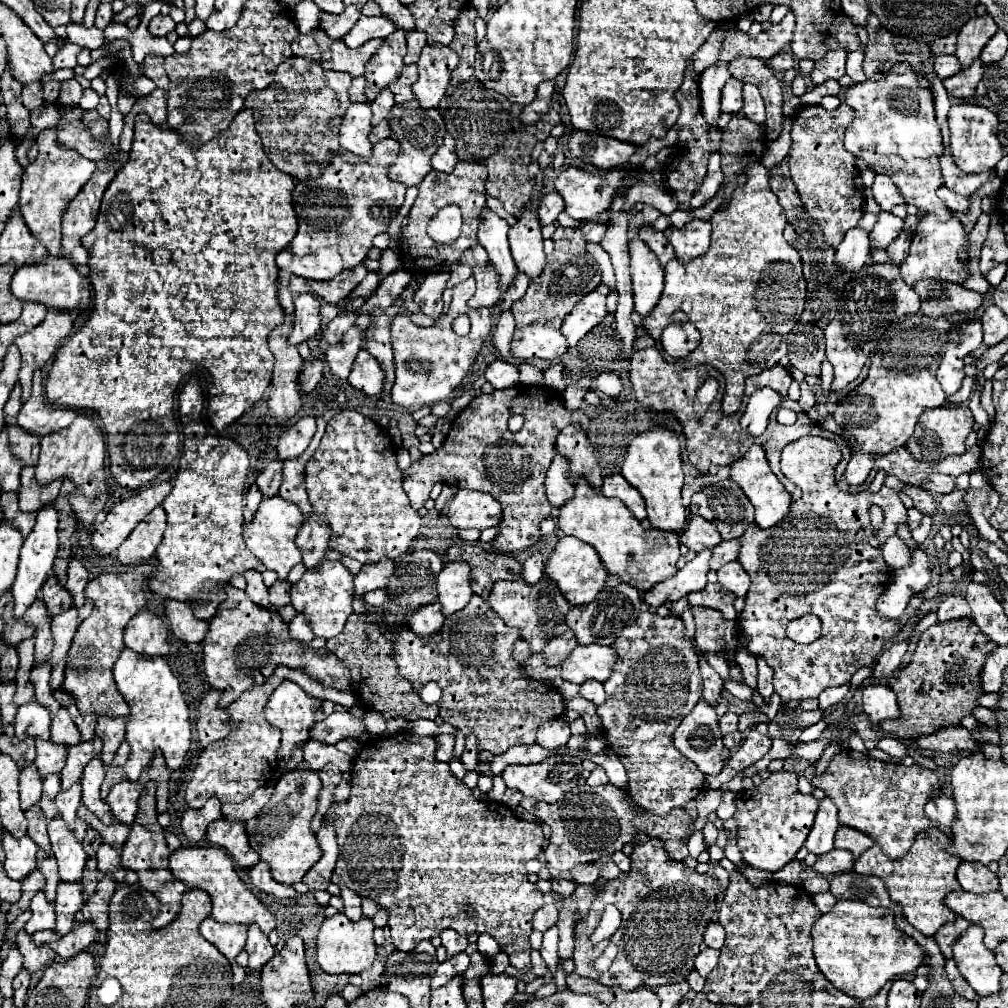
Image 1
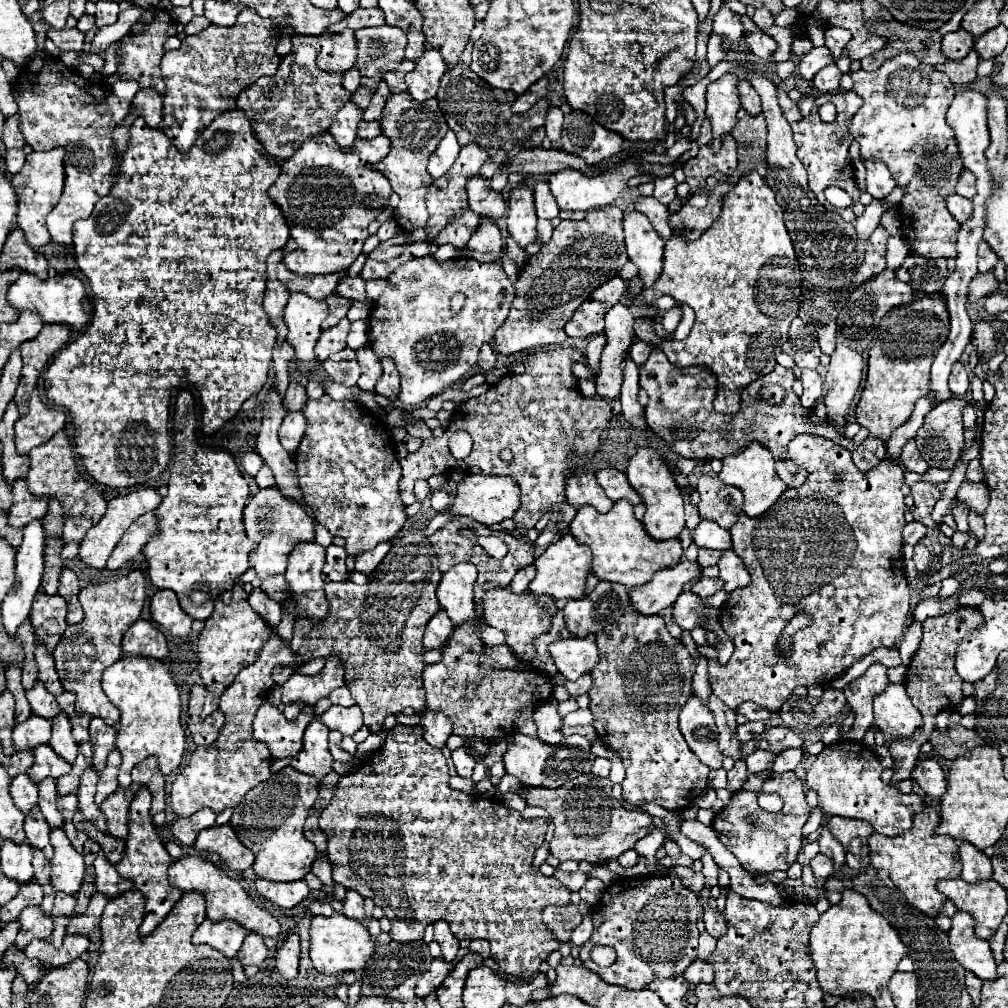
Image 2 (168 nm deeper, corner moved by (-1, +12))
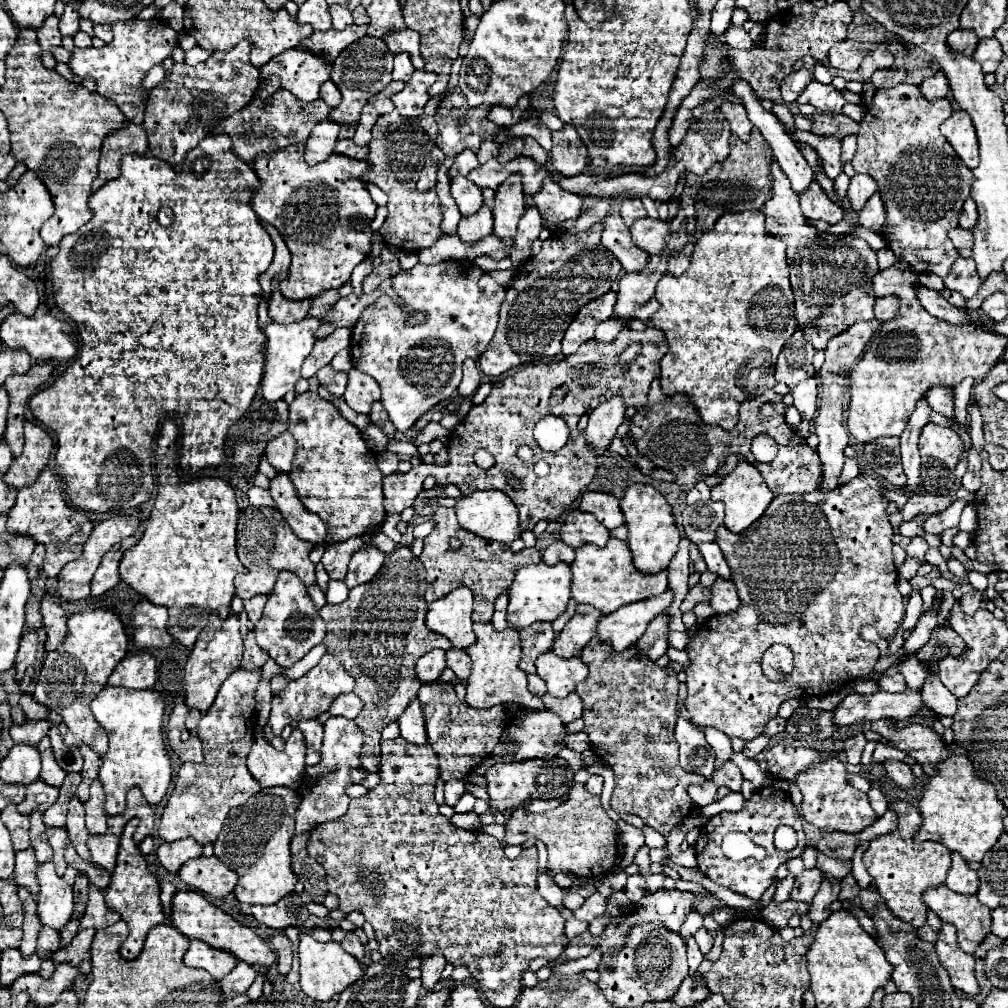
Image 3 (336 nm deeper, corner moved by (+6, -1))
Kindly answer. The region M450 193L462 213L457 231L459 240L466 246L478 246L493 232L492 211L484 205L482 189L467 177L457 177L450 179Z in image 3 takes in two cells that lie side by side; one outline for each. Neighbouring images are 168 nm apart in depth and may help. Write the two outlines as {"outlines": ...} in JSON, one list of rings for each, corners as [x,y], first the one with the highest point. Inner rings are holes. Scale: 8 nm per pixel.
{"outlines":[[[[467,177],[450,179],[450,193],[456,201],[462,217],[475,215],[485,204],[482,189]]],[[[483,205],[473,216],[462,217],[458,223],[457,236],[466,246],[478,246],[485,236],[493,232],[493,215],[487,205]]]]}

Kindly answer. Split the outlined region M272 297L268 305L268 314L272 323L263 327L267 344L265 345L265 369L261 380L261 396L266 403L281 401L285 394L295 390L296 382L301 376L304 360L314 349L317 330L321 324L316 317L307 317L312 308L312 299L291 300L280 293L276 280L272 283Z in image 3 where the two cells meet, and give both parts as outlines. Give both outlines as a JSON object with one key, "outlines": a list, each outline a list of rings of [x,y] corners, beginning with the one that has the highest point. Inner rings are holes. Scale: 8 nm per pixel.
{"outlines":[[[[276,280],[272,283],[272,297],[268,305],[268,314],[274,322],[290,324],[307,318],[312,308],[312,299],[291,300],[280,293]]],[[[307,317],[290,324],[280,324],[274,322],[263,327],[263,333],[266,335],[267,344],[265,345],[265,369],[261,380],[261,396],[266,403],[281,401],[285,394],[295,390],[296,382],[301,376],[301,369],[304,360],[314,349],[317,341],[317,330],[320,326],[320,319],[316,317]]]]}

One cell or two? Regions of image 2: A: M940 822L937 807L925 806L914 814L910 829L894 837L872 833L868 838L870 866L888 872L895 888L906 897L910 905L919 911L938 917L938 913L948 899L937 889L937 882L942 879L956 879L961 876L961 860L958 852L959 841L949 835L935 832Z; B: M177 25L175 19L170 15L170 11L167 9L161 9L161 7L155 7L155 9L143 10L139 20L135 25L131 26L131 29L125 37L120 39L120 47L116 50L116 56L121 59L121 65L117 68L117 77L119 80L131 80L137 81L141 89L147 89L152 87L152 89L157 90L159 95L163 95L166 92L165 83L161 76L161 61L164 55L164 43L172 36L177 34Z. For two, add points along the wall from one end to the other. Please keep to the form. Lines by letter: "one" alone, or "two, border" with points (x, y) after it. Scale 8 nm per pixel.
A: one
B: one

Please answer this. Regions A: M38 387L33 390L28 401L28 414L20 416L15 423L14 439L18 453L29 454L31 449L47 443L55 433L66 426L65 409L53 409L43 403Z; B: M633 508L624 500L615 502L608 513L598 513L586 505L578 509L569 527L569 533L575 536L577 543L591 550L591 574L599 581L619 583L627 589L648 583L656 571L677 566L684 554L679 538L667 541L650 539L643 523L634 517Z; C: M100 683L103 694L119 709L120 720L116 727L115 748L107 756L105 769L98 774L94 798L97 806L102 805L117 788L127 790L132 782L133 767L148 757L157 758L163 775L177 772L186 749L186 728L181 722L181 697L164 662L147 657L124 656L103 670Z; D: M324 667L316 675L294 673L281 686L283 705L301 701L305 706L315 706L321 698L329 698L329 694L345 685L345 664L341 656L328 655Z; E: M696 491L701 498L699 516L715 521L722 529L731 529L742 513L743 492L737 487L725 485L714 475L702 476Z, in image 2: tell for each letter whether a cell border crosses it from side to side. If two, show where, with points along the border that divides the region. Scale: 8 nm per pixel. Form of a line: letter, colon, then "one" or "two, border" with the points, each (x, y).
A: one
B: one
C: two, border (116, 747), (120, 756), (120, 763), (117, 768), (117, 784), (119, 787)
D: one
E: one

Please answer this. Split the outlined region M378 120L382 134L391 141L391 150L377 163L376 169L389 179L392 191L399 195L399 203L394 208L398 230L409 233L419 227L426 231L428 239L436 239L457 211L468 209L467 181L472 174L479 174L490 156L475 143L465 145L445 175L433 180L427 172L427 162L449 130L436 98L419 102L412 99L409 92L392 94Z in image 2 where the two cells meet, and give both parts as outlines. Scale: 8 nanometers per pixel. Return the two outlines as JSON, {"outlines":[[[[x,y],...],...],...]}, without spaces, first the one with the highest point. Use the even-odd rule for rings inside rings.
{"outlines":[[[[401,92],[389,96],[378,120],[382,134],[391,141],[391,150],[377,163],[376,169],[389,179],[392,191],[399,195],[399,203],[394,208],[398,230],[409,233],[418,227],[424,229],[430,216],[426,206],[426,194],[433,184],[433,177],[427,172],[427,162],[439,146],[440,139],[449,130],[443,112],[438,107],[436,98],[419,102],[412,99],[409,92]]],[[[475,143],[461,147],[459,156],[451,168],[445,172],[445,175],[434,179],[433,184],[430,185],[426,194],[426,206],[429,211],[429,220],[426,228],[426,237],[428,239],[436,239],[439,232],[444,229],[457,211],[468,209],[466,184],[472,174],[479,174],[483,163],[487,161],[490,156],[483,147],[478,147]]]]}

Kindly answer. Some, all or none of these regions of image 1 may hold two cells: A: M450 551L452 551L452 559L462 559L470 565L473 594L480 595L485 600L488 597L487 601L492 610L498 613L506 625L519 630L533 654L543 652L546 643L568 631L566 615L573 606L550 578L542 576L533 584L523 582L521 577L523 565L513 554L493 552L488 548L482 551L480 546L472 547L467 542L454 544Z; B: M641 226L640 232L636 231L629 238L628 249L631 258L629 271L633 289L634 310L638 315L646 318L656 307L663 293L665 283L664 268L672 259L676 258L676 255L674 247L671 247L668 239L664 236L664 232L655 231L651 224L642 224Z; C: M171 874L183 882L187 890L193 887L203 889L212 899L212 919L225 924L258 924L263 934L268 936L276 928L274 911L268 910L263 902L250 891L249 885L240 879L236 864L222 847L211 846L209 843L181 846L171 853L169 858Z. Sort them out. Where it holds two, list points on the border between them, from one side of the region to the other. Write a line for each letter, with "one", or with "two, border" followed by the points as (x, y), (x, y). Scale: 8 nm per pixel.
A: two, border (520, 576), (498, 580), (491, 587), (488, 596)
B: two, border (634, 234), (651, 250), (663, 268)
C: one

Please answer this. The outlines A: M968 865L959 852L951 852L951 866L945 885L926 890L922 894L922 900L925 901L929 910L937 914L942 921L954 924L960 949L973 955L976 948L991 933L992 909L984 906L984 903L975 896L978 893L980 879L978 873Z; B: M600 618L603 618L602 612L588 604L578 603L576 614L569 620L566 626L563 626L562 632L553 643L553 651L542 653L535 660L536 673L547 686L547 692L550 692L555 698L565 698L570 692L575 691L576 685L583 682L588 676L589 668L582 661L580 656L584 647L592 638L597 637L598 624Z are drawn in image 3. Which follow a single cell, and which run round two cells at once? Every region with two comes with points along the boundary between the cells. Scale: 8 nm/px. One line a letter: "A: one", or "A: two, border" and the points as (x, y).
A: two, border (945, 886), (960, 893), (975, 894)
B: two, border (552, 651), (565, 658), (573, 655), (579, 656)

